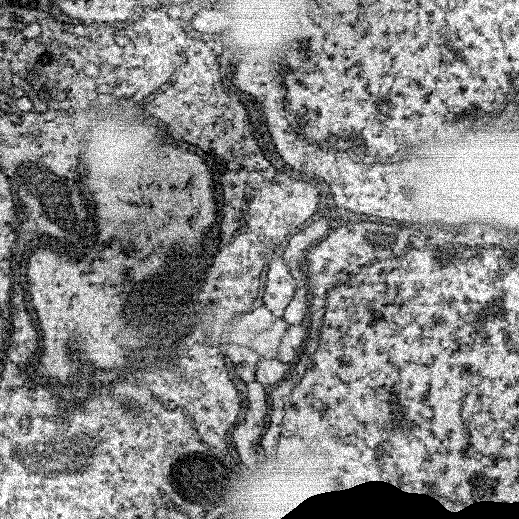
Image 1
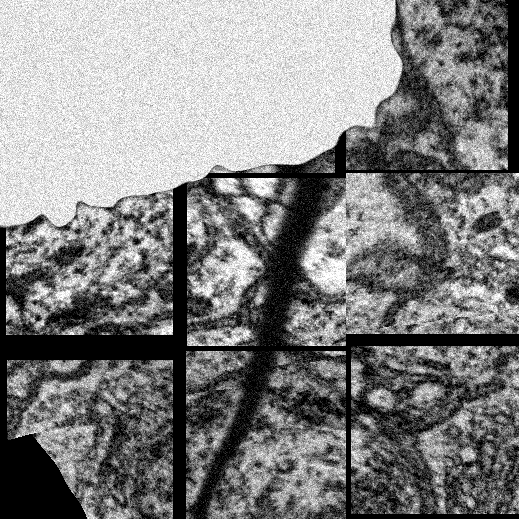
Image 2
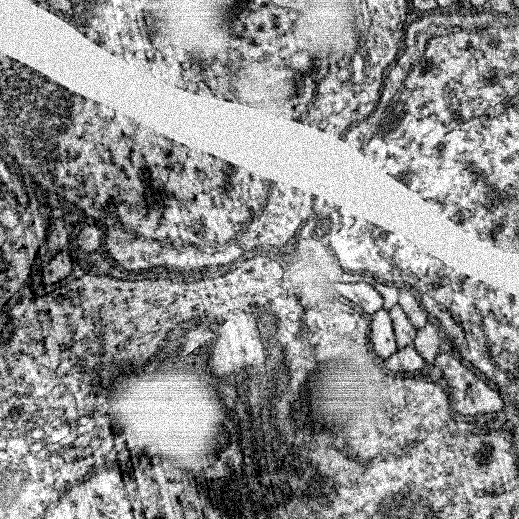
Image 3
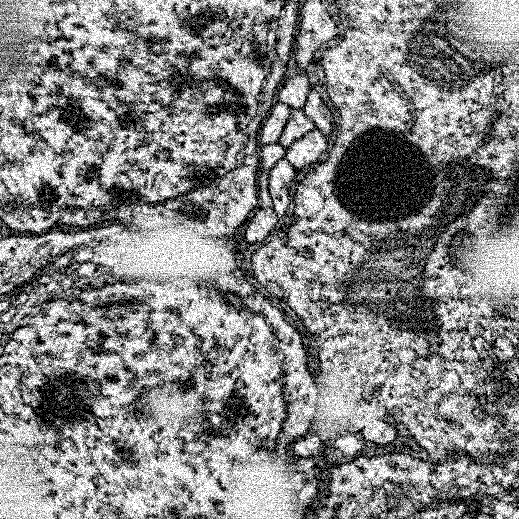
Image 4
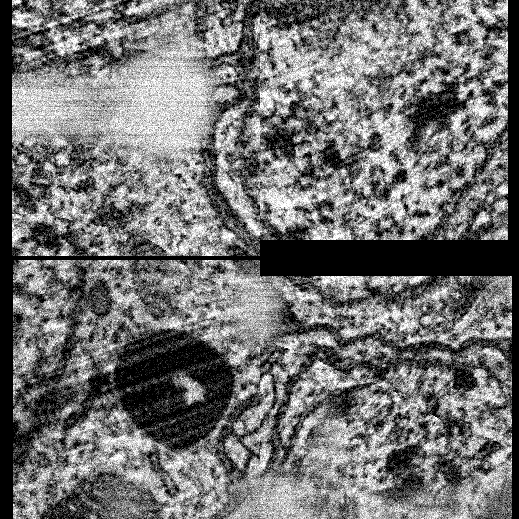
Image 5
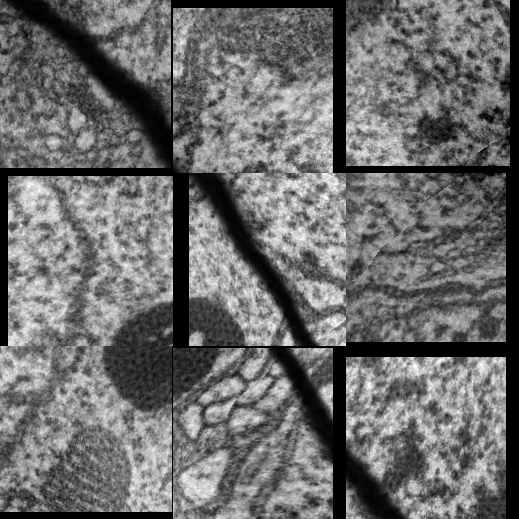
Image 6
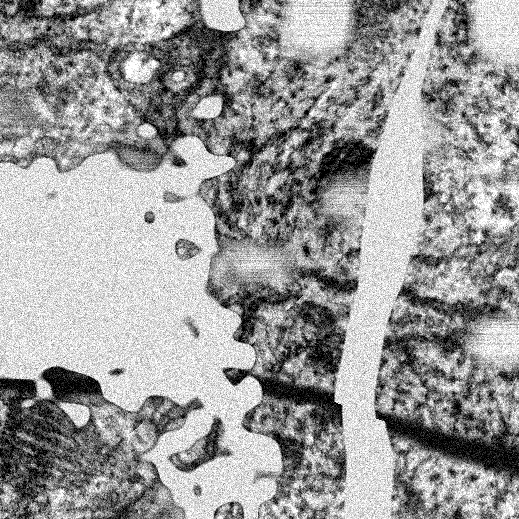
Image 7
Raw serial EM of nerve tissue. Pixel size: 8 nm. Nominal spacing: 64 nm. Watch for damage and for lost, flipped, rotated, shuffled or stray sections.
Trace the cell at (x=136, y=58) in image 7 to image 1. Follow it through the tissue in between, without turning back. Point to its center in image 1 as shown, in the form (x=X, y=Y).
(x=208, y=22)

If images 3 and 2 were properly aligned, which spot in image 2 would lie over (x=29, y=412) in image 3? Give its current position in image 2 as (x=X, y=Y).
(x=502, y=287)

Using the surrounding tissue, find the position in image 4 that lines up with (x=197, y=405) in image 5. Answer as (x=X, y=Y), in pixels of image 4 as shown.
(x=366, y=165)

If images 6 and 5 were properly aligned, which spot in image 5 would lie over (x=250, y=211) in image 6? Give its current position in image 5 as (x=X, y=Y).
(x=259, y=197)

